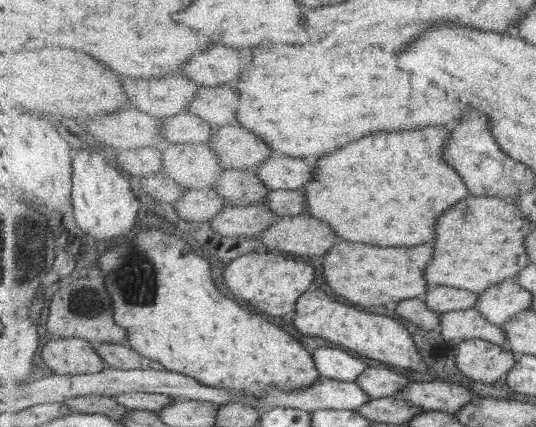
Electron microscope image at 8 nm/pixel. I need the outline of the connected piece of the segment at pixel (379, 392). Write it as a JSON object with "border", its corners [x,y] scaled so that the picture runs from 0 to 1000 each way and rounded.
{"border":[[[687,859],[666,885],[666,897],[692,925],[694,934],[716,932],[722,927],[743,927],[761,897],[769,895],[767,883],[750,869],[735,862]]]}

